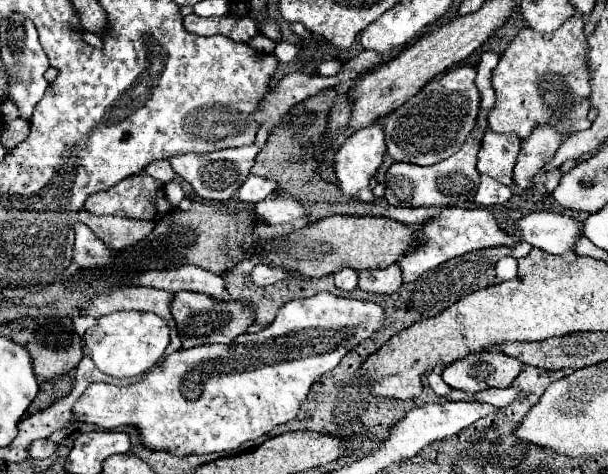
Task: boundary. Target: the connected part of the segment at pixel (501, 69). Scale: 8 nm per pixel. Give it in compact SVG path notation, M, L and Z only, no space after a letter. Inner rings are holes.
M581 16L567 18L563 26L551 34L523 28L501 54L491 76L497 102L489 112L489 128L497 134L517 134L519 140L525 140L541 124L557 128L563 136L587 130L591 126L587 120L589 80L587 40Z

